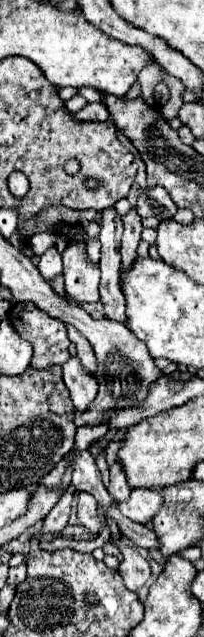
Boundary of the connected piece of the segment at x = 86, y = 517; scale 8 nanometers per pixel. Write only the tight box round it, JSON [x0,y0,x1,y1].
[77,494,107,536]

